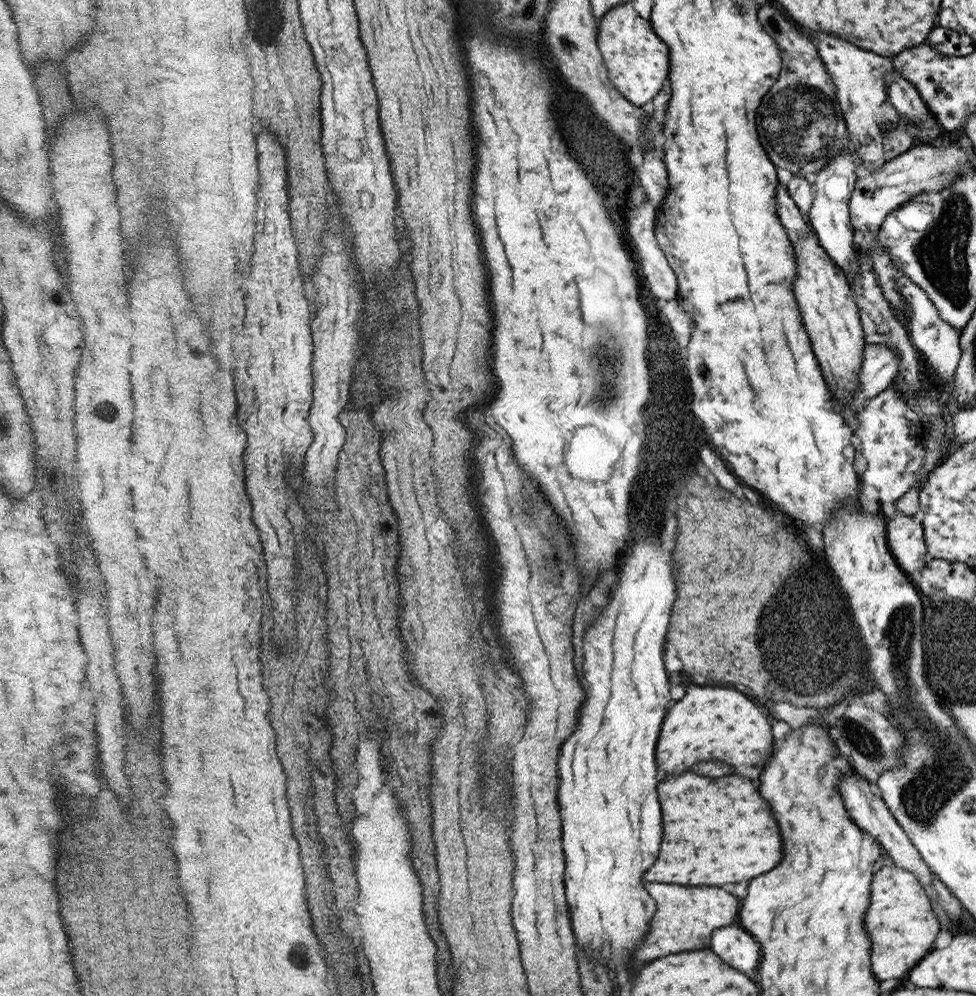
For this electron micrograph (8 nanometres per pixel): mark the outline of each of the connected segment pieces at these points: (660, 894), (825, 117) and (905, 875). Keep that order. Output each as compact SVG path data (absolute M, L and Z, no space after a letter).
M646 882L650 894L658 898L658 914L654 914L654 926L646 934L646 942L640 942L634 956L638 960L656 960L668 954L678 954L684 950L702 950L710 946L712 930L722 926L734 926L740 918L742 898L730 894L730 890L714 886L676 886L676 884L656 884Z
M762 5L759 17L763 28L777 41L783 59L781 74L765 94L758 110L760 138L775 166L790 170L793 177L804 177L813 184L822 168L829 166L842 151L846 152L850 141L844 124L845 114L838 98L837 82L829 74L821 51L816 52L812 42L794 30L796 26L782 12Z
M896 865L879 868L874 874L874 902L866 912L866 930L874 938L874 974L882 980L900 978L930 952L940 924L915 874Z

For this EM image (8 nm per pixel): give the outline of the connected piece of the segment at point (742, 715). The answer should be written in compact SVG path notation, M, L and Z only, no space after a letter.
M688 686L686 696L664 718L657 761L668 776L682 774L692 764L714 758L732 766L762 766L772 754L772 742L766 714L744 694L728 688Z

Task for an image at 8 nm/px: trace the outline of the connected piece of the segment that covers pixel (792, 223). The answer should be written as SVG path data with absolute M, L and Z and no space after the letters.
M778 186L778 192L776 192L775 203L778 208L778 216L780 216L780 222L782 226L786 228L789 239L797 240L799 236L805 236L811 232L808 221L802 217L800 209L793 203L792 198L788 195L788 189L786 186Z

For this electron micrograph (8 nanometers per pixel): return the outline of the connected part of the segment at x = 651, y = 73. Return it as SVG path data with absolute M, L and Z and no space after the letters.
M632 1L611 8L599 21L599 45L609 78L622 95L641 107L648 100L653 100L668 83L671 68L669 45L656 33L652 23L634 10Z

